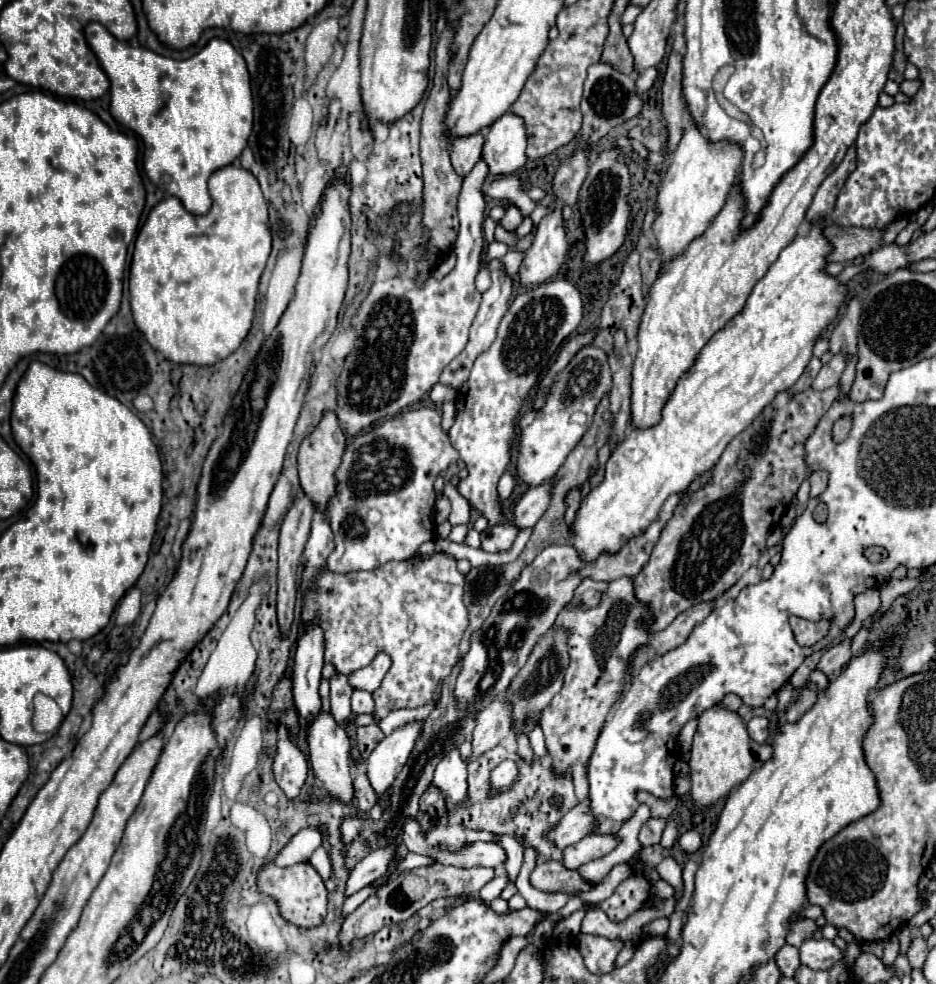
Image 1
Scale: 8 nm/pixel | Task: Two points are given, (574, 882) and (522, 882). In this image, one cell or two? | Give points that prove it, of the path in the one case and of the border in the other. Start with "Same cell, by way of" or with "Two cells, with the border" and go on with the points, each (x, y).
Two cells, with the border (535, 862), (535, 868), (530, 874), (529, 881), (537, 891), (545, 893), (563, 892), (571, 897)

